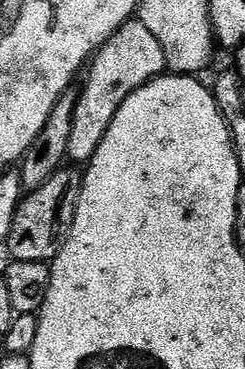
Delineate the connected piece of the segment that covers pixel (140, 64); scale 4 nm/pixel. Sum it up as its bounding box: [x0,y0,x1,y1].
[67,17,166,165]

